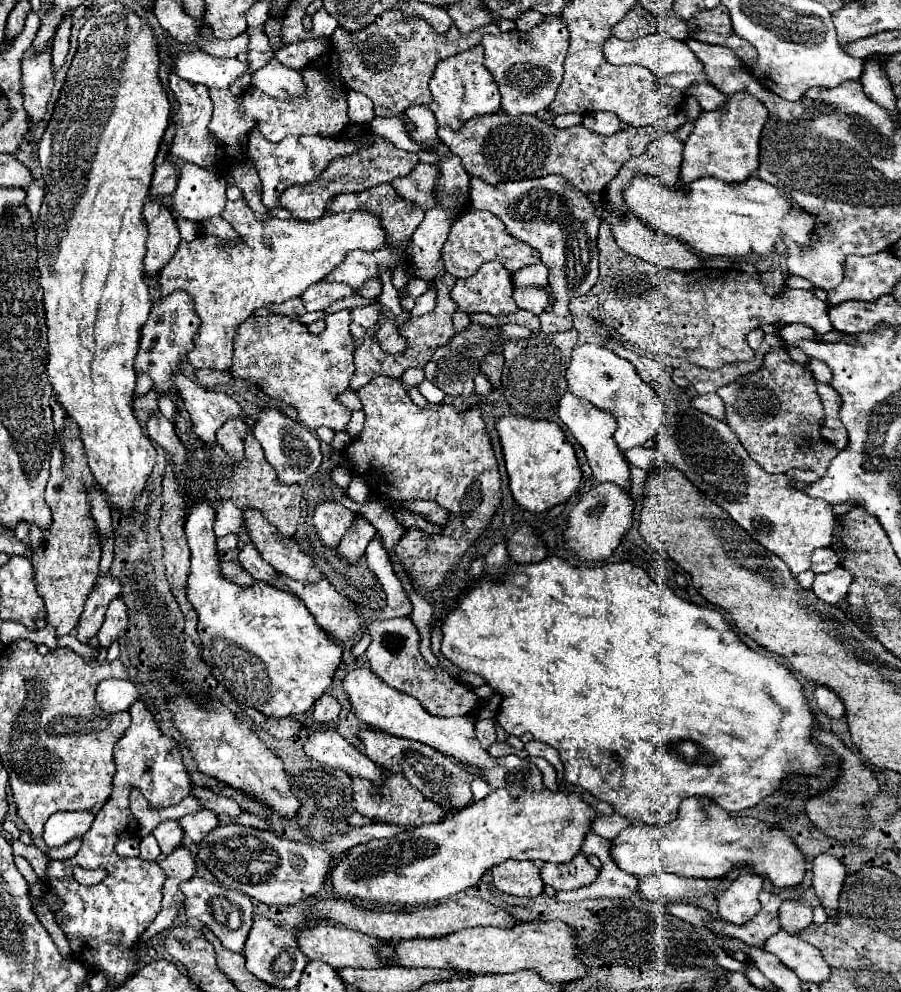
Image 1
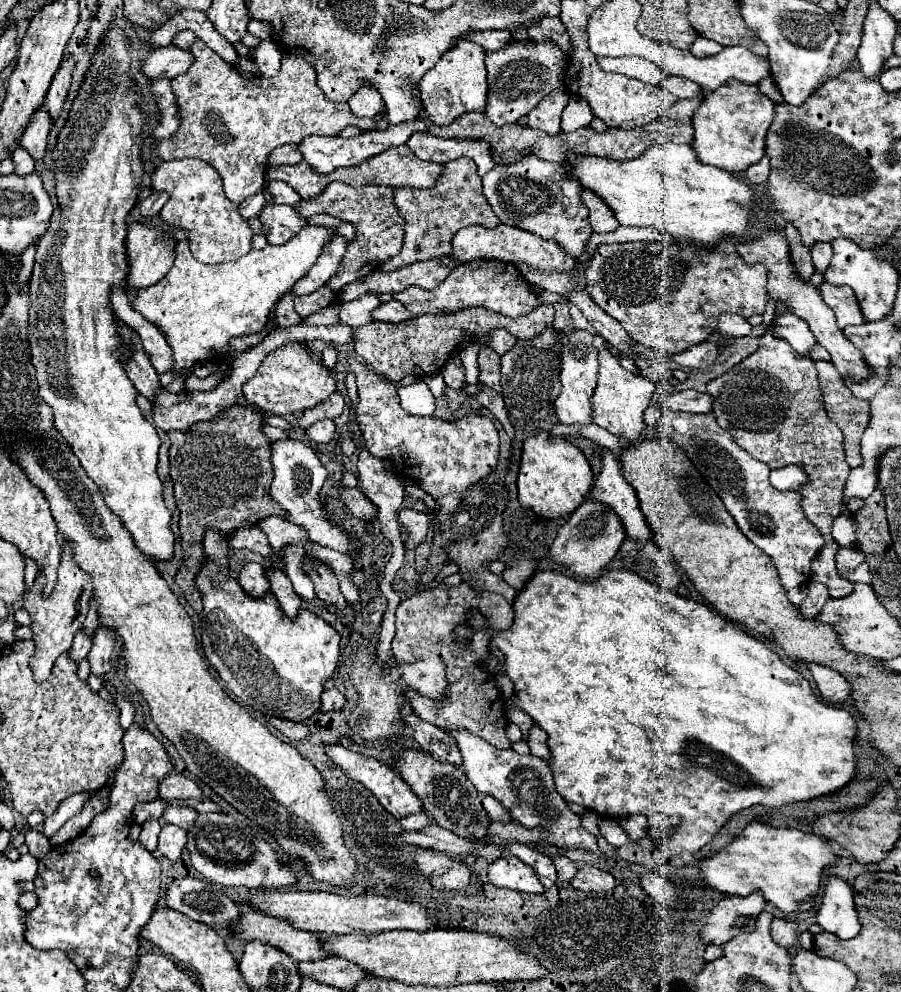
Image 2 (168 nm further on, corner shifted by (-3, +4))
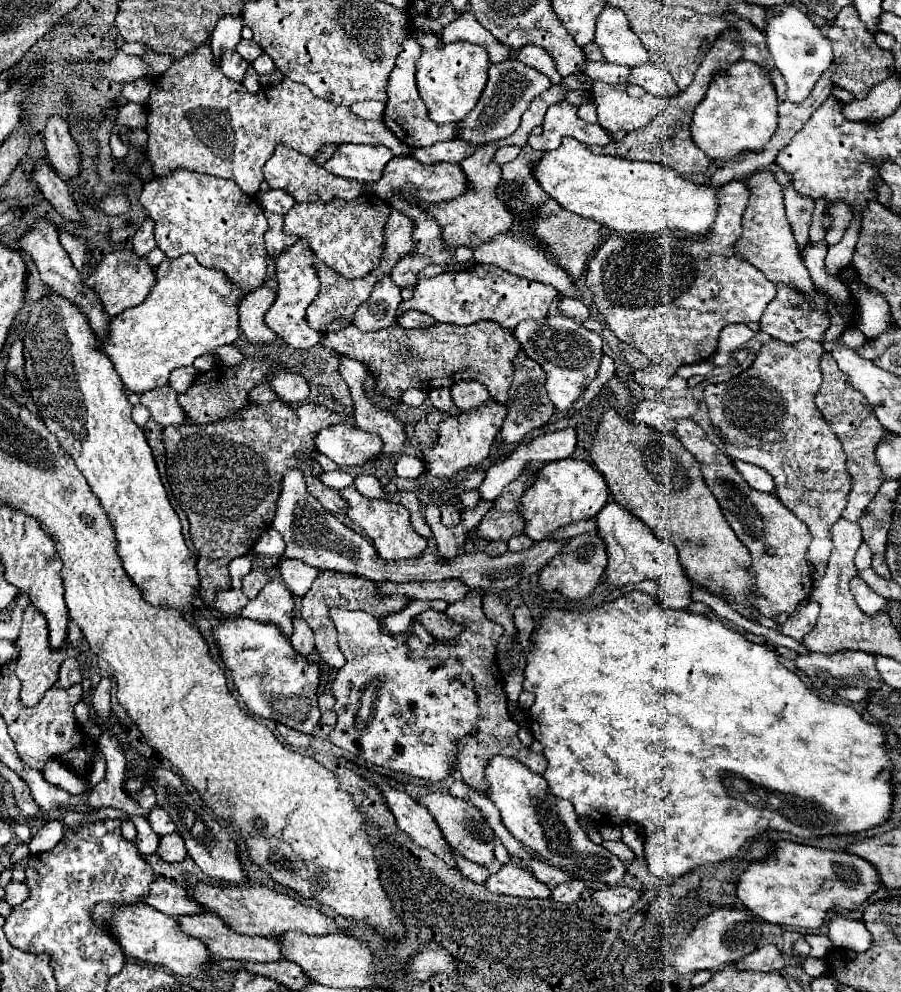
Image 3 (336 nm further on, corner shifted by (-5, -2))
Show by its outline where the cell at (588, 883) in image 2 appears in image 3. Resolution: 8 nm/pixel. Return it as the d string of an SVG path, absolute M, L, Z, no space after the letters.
M625 886L603 888L603 890L593 892L593 900L597 900L607 912L619 914L627 910L629 906L633 906L633 902L639 900L639 892L633 888L625 888Z

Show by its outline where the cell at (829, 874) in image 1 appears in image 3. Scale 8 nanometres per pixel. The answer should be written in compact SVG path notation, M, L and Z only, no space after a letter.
M833 914L829 922L829 938L835 948L849 948L865 952L871 946L871 934L861 920L853 920L843 914Z

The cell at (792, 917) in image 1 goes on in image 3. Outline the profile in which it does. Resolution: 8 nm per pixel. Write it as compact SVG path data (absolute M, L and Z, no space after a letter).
M767 944L757 948L757 952L747 954L741 962L737 962L741 970L781 970L785 966L783 956L775 944Z

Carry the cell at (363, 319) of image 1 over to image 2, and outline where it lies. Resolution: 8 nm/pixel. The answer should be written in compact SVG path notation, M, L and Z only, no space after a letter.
M397 300L381 304L375 310L375 320L381 320L381 322L405 322L409 318L413 318L413 314Z

